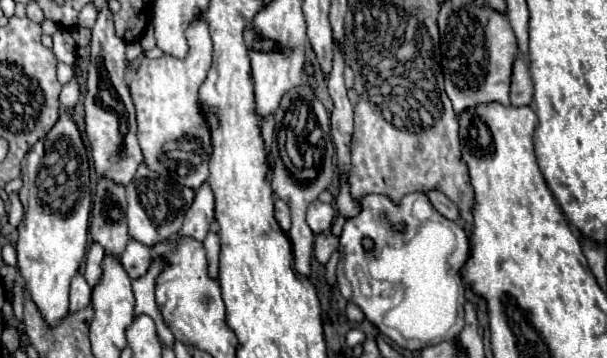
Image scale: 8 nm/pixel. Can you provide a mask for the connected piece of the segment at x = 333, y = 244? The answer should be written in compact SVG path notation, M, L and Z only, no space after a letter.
M320 233L314 237L314 257L320 265L328 263L334 249L338 249L338 239L332 233Z

